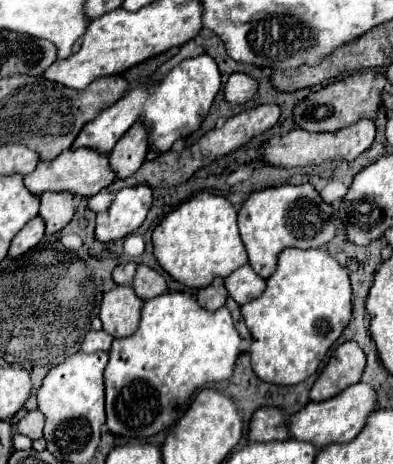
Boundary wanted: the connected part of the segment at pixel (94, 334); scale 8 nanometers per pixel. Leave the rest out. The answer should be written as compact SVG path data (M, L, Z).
M90 331L82 341L82 351L84 353L110 351L110 345L112 345L112 335L108 335L104 331Z

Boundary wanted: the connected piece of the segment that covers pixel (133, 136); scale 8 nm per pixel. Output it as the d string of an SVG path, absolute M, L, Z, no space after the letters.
M136 121L128 133L116 143L110 153L110 165L116 177L128 177L138 171L148 153L148 131L142 121Z

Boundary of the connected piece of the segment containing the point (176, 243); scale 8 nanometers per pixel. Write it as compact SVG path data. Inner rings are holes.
M198 193L168 213L152 233L154 257L160 267L178 283L188 287L206 287L214 277L228 277L242 267L248 257L238 235L236 211L226 197Z

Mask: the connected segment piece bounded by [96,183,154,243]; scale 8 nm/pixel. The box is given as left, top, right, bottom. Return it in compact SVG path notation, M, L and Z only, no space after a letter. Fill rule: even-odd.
M146 183L118 191L114 205L108 209L110 221L96 227L96 239L108 243L136 231L144 223L152 207L152 199L152 189Z

